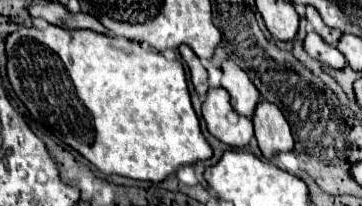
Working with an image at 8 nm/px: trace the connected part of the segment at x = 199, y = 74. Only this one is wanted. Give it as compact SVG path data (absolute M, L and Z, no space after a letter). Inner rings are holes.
M181 45L181 47L179 47L179 53L181 53L183 61L187 63L189 73L191 73L191 81L193 81L193 87L195 87L199 99L203 101L203 97L205 97L205 93L207 93L207 71L205 71L205 67L201 65L199 57L197 57L187 45Z

